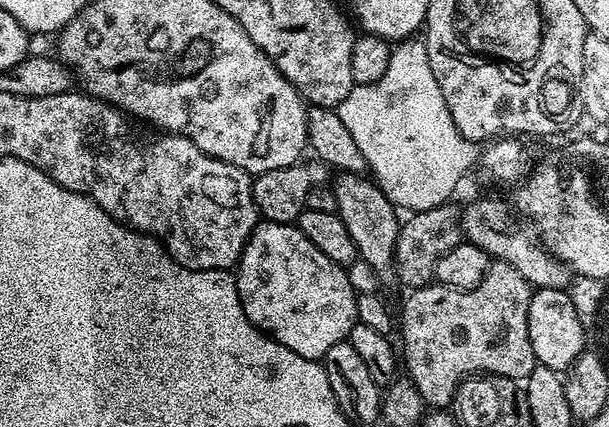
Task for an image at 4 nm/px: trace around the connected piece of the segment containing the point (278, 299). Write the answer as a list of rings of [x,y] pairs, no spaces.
[[[262,220],[253,228],[235,266],[235,291],[241,300],[242,314],[251,325],[278,341],[282,349],[290,349],[297,357],[312,361],[324,358],[330,347],[346,340],[357,321],[357,293],[349,282],[348,272],[327,259],[293,223],[284,225]]]

